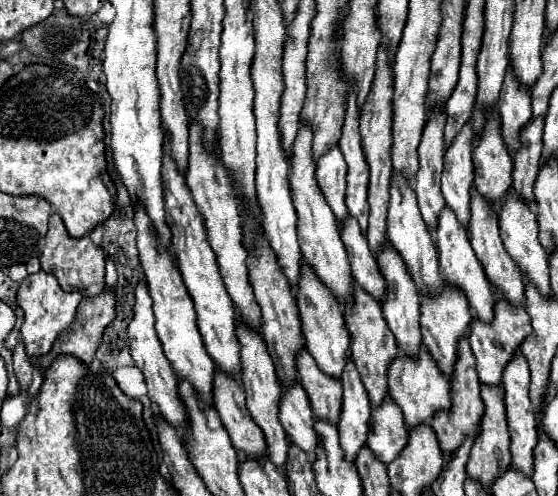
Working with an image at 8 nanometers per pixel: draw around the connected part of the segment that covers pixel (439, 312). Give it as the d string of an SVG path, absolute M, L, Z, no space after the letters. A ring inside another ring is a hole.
M445 284L443 292L435 298L423 298L421 300L421 334L423 334L423 346L429 350L429 354L433 356L437 368L441 370L441 374L451 380L453 370L455 370L455 362L457 362L457 350L459 350L459 342L463 338L469 336L469 326L471 326L473 314L469 310L467 298L463 296L461 290Z

